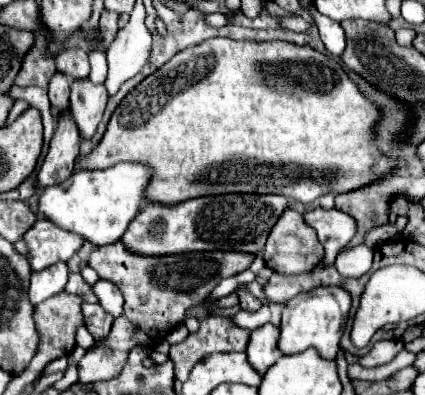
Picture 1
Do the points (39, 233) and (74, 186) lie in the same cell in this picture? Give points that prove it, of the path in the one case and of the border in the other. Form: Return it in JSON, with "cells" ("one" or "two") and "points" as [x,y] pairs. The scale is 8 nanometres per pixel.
{"cells":"two","points":[[40,217],[51,220],[57,227],[63,228],[65,231],[75,232],[77,235],[83,236],[85,241]]}

